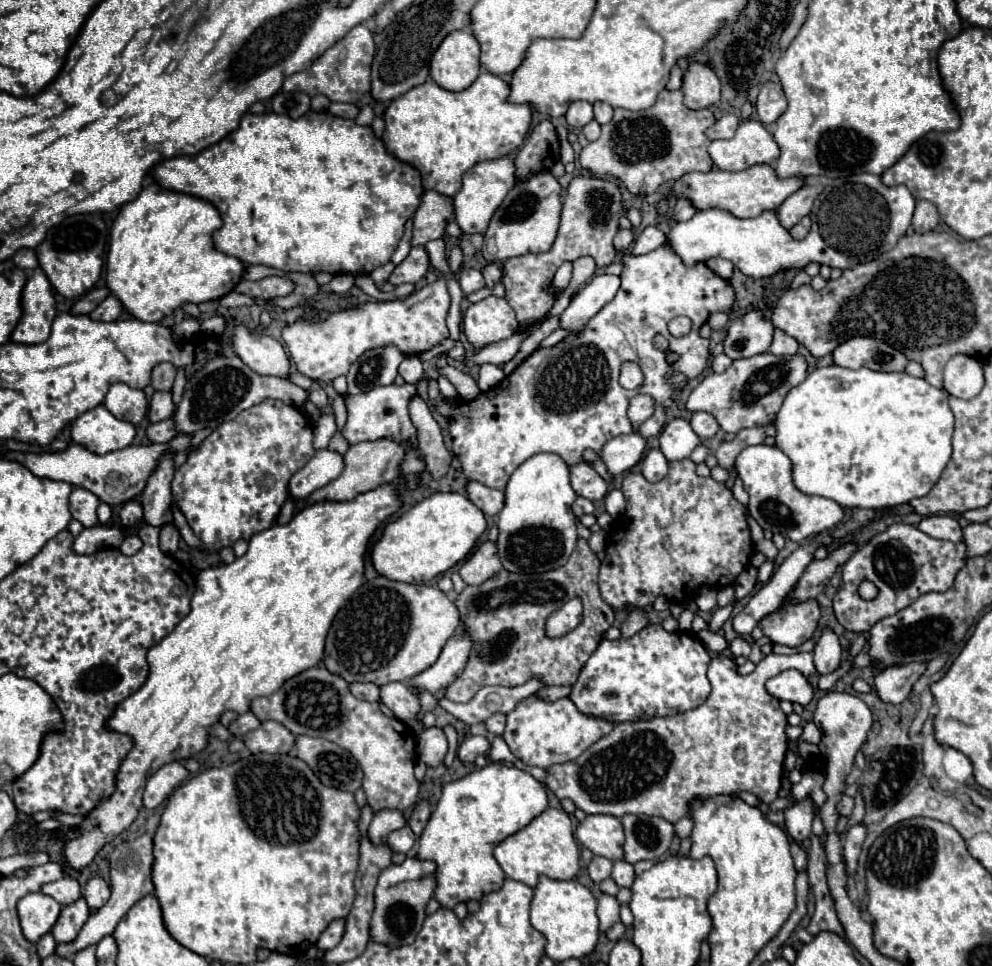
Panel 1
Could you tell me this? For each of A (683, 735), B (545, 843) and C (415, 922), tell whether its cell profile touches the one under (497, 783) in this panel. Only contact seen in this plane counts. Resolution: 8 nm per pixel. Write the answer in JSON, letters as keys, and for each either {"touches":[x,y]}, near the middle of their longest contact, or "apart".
{"A":{"touches":[546,788]},"B":{"touches":[507,837]},"C":{"touches":[434,872]}}

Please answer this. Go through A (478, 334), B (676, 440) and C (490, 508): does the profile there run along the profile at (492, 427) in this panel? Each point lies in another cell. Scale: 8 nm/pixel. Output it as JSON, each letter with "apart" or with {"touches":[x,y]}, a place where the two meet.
{"A":"apart","B":{"touches":[662,429]},"C":{"touches":[486,485]}}

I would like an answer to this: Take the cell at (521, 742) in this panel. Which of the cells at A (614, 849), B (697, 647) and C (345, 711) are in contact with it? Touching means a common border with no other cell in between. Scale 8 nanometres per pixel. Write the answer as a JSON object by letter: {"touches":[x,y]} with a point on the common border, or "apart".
{"A":"apart","B":{"touches":[588,715]},"C":"apart"}

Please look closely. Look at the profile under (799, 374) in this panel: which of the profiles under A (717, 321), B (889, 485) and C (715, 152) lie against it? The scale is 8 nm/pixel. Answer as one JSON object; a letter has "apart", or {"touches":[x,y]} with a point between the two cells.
{"A":"apart","B":{"touches":[786,395]},"C":"apart"}

